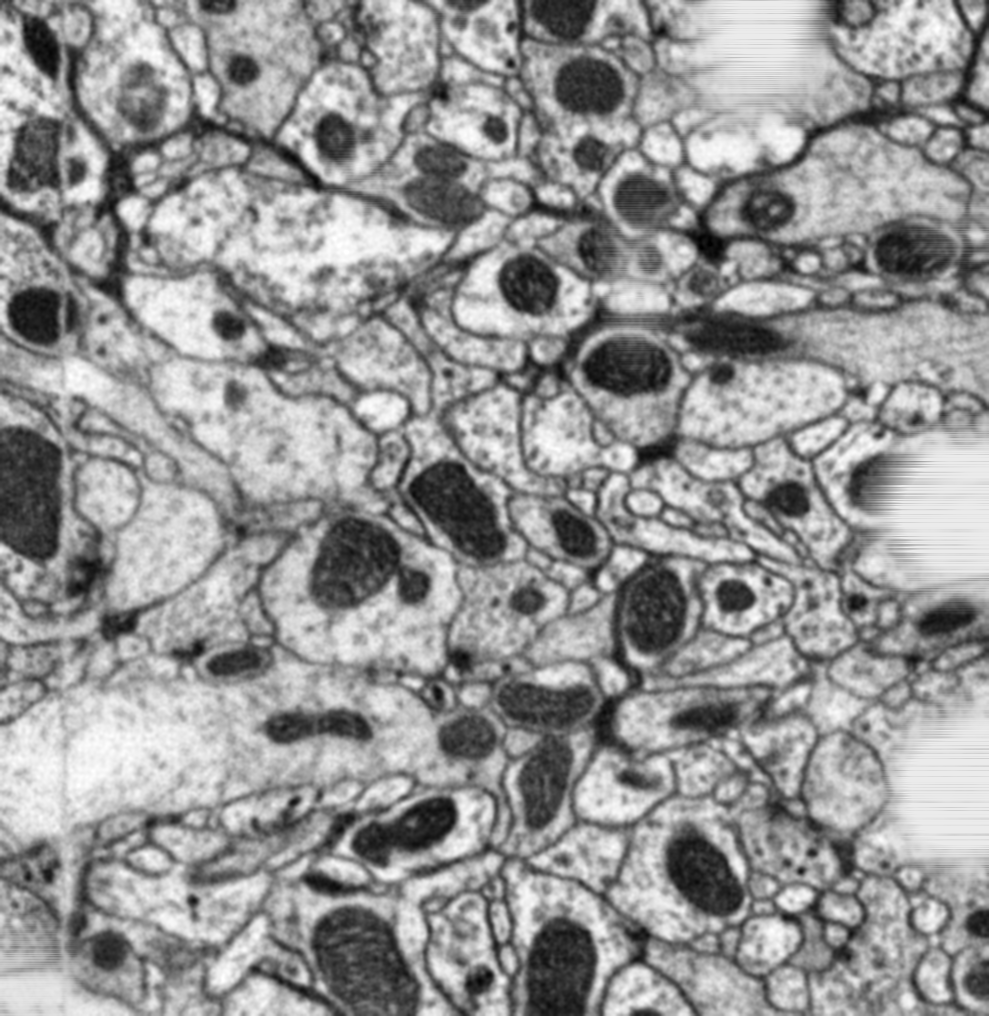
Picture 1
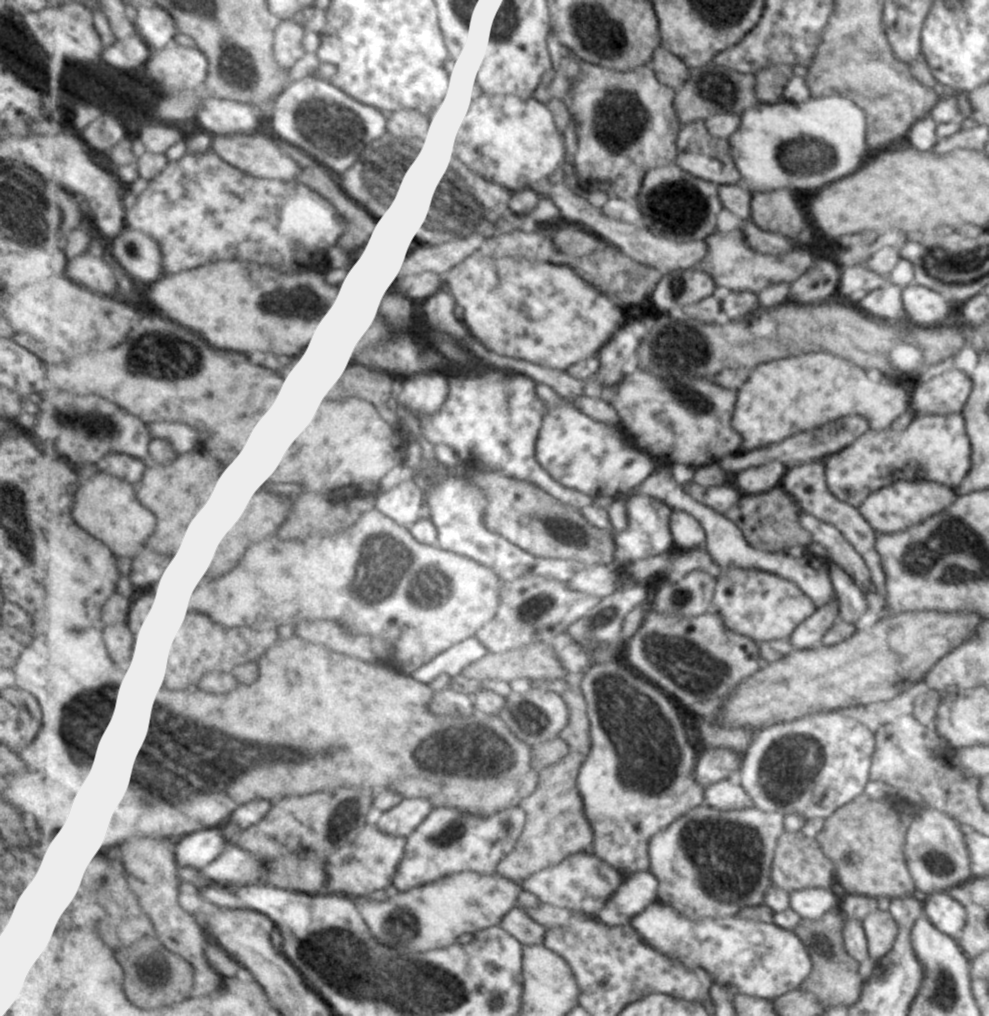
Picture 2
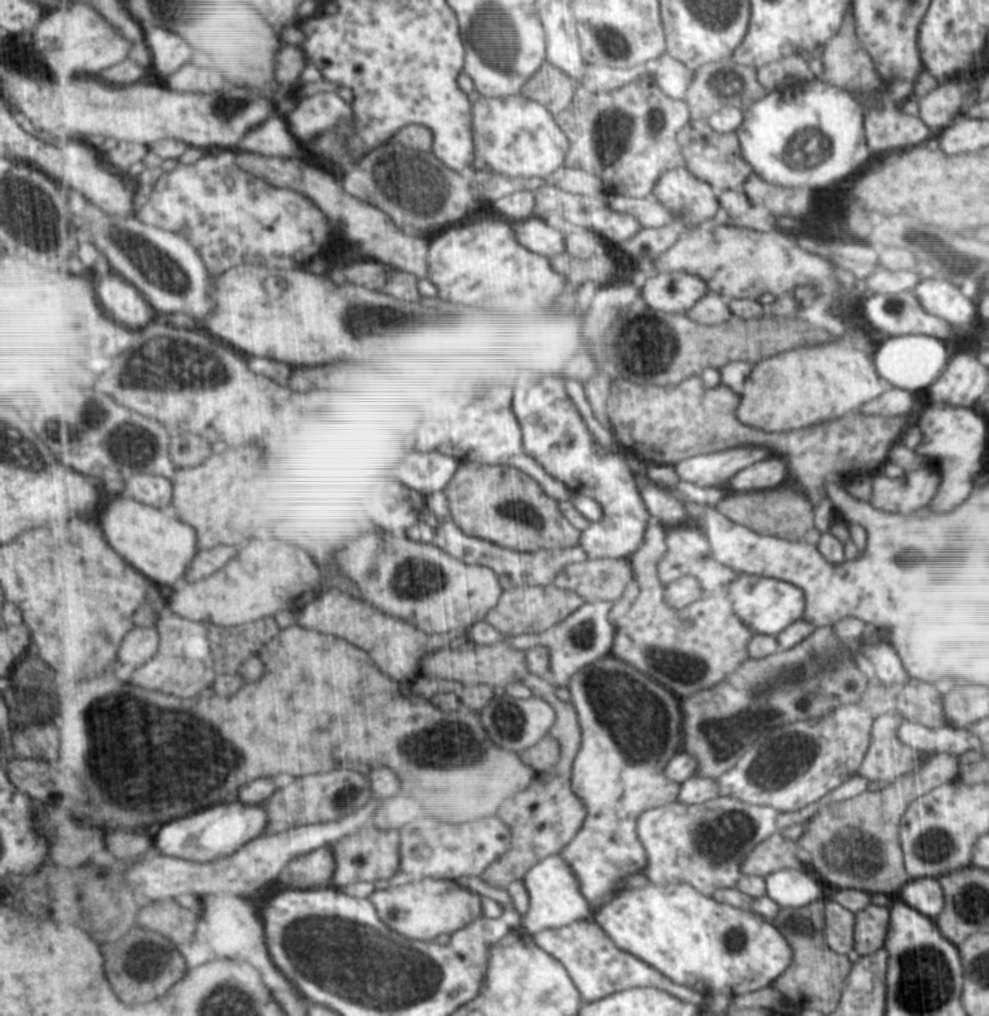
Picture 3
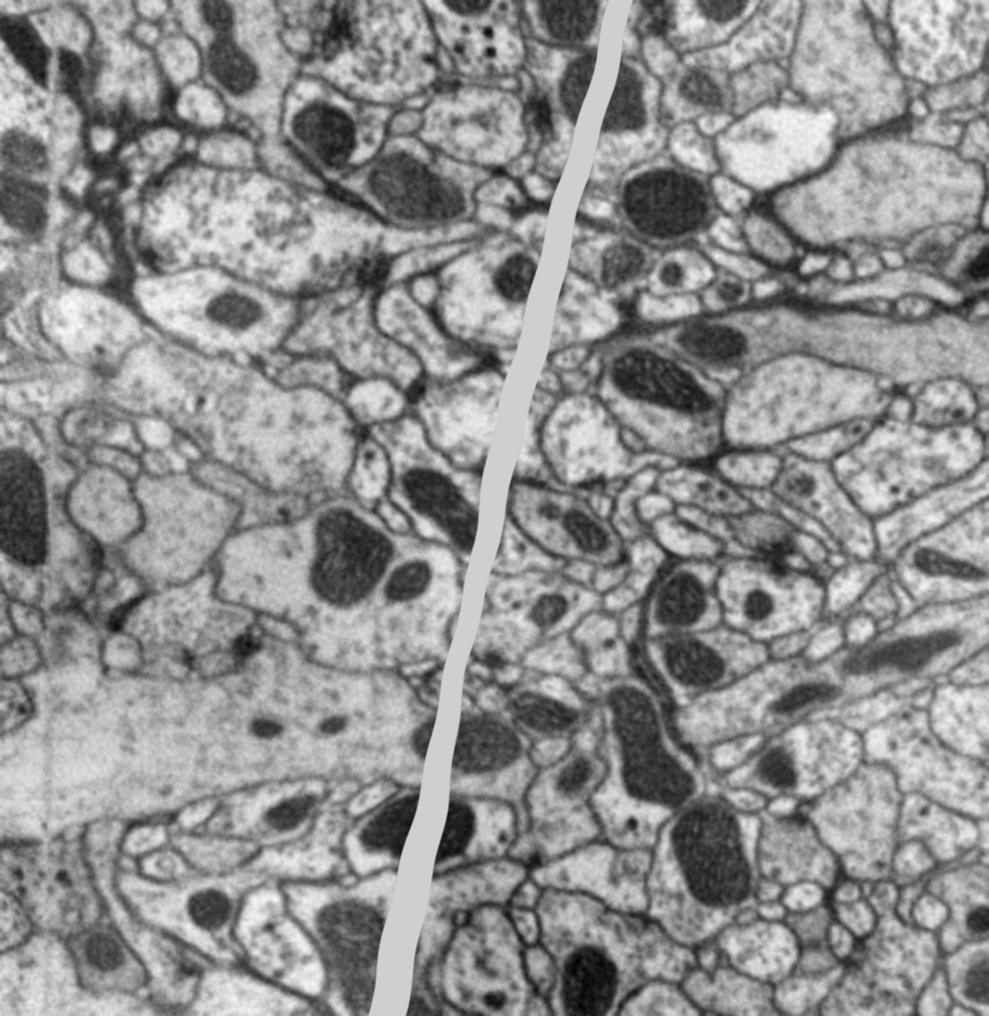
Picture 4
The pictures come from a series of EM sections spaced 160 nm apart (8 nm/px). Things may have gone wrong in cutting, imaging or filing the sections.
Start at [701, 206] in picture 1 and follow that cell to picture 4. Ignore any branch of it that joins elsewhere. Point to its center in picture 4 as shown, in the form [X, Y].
[734, 199]

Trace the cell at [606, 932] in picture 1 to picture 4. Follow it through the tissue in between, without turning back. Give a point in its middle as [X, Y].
[602, 957]

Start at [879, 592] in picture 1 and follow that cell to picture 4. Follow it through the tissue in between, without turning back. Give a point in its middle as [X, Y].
[877, 601]

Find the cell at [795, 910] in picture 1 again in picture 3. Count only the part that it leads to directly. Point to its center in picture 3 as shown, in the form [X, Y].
[789, 888]

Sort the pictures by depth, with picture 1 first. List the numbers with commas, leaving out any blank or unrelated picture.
1, 4, 2, 3

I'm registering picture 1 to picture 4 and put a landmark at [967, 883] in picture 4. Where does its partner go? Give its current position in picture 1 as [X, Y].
[964, 882]

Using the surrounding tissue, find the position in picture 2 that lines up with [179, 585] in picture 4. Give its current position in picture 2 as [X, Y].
[205, 595]

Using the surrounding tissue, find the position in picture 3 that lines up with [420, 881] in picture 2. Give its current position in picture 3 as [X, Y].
[402, 872]

